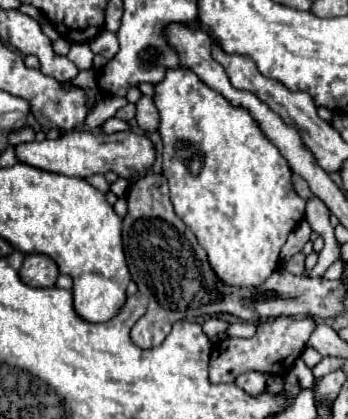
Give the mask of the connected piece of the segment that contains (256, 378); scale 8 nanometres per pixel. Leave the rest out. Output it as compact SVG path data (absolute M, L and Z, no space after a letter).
M245 373L245 375L239 375L235 379L235 383L245 391L249 393L251 397L257 397L257 393L261 393L265 389L265 381L267 381L267 375L265 373Z

